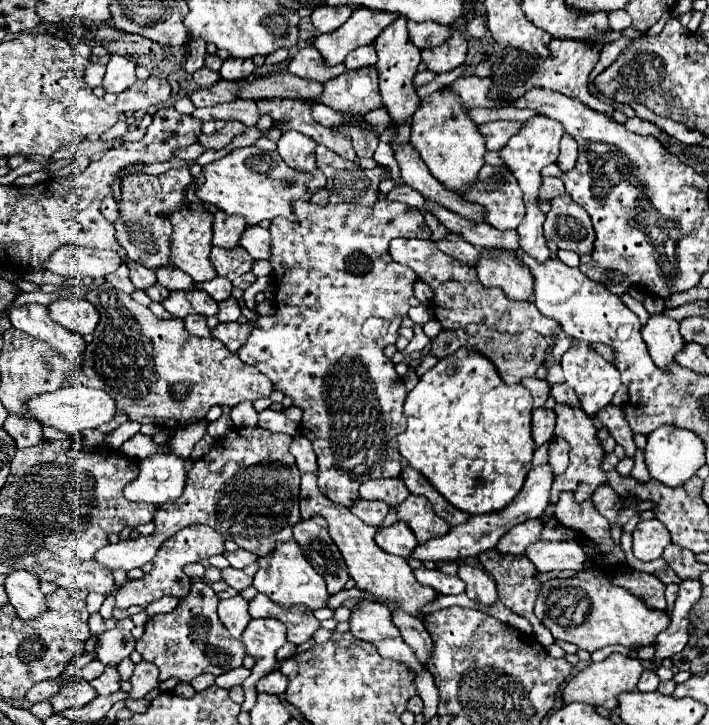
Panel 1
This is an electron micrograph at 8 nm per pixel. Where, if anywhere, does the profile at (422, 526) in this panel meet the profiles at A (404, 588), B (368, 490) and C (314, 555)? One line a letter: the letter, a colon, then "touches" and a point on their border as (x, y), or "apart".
A: apart
B: touches (403, 499)
C: apart

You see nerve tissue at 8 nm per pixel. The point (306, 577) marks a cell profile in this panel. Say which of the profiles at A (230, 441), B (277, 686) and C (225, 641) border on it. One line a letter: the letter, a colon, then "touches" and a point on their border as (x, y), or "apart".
A: touches (275, 546)
B: apart
C: apart

